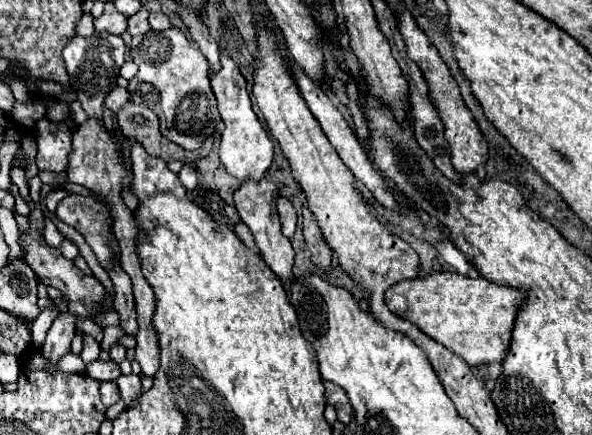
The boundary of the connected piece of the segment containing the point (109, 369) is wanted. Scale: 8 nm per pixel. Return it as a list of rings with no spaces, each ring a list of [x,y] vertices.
[[[101,359],[87,363],[85,371],[89,377],[93,377],[97,381],[115,381],[121,375],[119,365],[115,361],[101,361]]]

